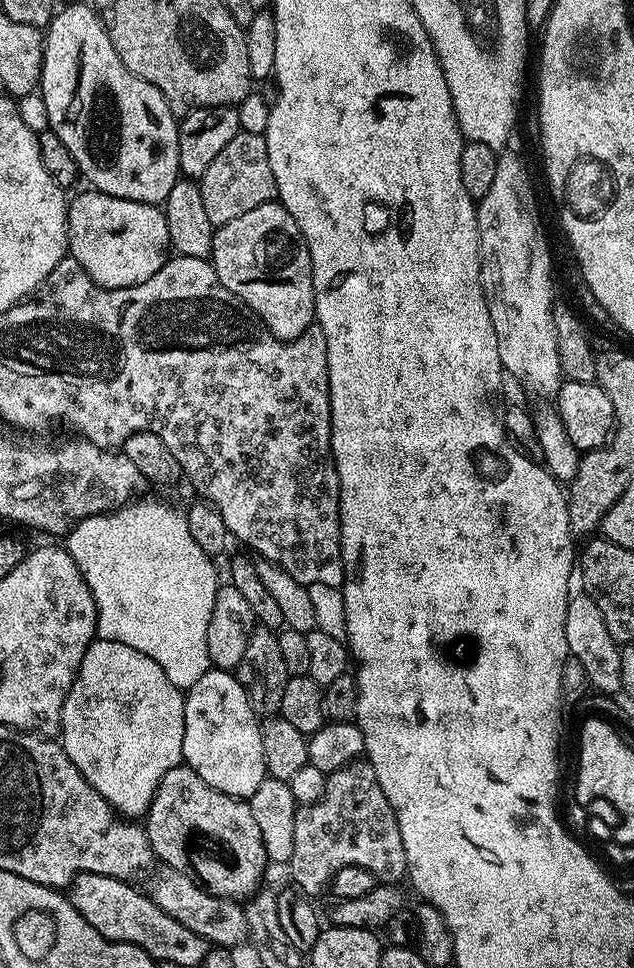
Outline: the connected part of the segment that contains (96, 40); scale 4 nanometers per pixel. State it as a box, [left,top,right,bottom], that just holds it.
[38,4,181,205]

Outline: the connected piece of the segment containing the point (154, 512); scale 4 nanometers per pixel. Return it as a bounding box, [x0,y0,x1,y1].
[66,499,222,690]

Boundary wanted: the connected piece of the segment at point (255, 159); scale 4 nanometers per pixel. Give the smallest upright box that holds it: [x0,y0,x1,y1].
[198,130,277,226]

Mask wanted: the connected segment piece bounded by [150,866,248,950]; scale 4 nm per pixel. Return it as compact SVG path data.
M167 866L159 869L161 872L152 880L150 895L154 903L162 906L170 918L178 918L182 926L194 930L209 945L220 950L235 949L235 944L245 943L248 940L248 923L243 907L235 900L212 896L206 890L198 887L186 874L174 871Z

